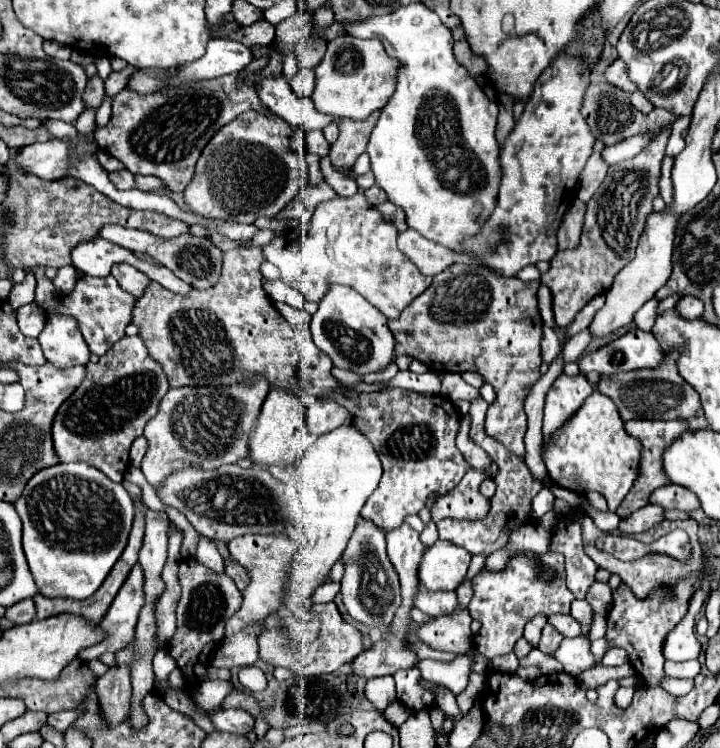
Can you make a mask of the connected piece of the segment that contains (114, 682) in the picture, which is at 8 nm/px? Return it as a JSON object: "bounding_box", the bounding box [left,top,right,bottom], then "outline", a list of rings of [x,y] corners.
{"bounding_box":[96,644,136,724],"outline":[[[130,644],[130,646],[126,646],[126,650],[116,652],[116,666],[110,668],[96,682],[100,708],[108,722],[118,724],[120,720],[124,720],[128,716],[130,694],[132,694],[130,672],[132,672],[134,662],[136,662],[134,644]]]}

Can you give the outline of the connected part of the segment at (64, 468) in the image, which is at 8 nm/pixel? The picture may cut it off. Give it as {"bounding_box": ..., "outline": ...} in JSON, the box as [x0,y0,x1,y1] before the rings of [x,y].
{"bounding_box":[14,462,134,598],"outline":[[[86,462],[54,464],[36,472],[14,506],[22,520],[22,548],[32,578],[46,598],[90,598],[120,558],[134,520],[134,504],[126,488]]]}

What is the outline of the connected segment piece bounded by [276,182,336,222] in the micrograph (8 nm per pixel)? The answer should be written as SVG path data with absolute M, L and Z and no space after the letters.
M322 182L320 186L310 186L310 184L304 184L302 190L294 196L294 200L278 212L278 220L290 220L290 218L298 218L302 222L310 222L310 218L314 216L314 210L318 204L326 202L326 200L334 200L336 198L336 192L326 184Z

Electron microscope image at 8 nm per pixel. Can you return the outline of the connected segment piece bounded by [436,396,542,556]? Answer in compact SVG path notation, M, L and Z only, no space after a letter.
M474 398L470 402L470 438L482 448L486 450L486 454L498 464L500 468L500 474L496 478L496 494L494 498L490 500L490 514L482 520L458 520L458 518L444 518L440 520L436 526L438 526L438 534L442 540L450 540L454 542L456 546L464 546L472 556L474 554L484 554L484 556L490 556L492 552L496 550L502 550L506 544L508 544L508 538L510 538L510 532L524 526L526 522L532 520L530 516L530 508L532 508L532 498L542 490L540 482L536 482L530 474L530 470L526 468L526 464L522 462L522 458L510 454L498 440L490 438L486 432L484 432L484 412L486 412L488 404L484 398Z

